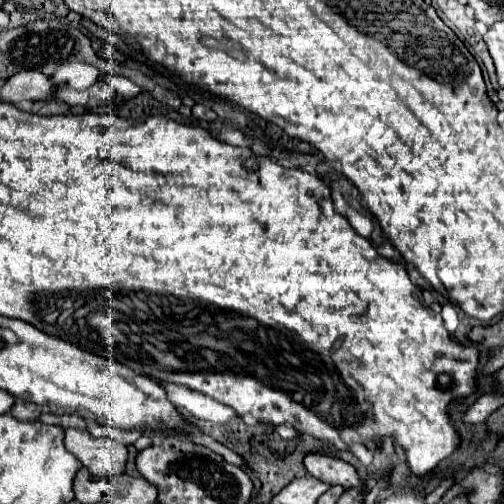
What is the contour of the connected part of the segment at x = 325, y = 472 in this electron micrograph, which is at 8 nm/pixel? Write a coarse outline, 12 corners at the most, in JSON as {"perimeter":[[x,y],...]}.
{"perimeter":[[309,452],[311,476],[343,488],[361,486],[357,470],[339,458]]}

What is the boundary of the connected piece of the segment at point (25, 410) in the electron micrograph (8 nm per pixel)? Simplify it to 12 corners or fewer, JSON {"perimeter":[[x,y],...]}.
{"perimeter":[[15,402],[11,414],[17,420],[33,422],[41,416],[41,406]]}

